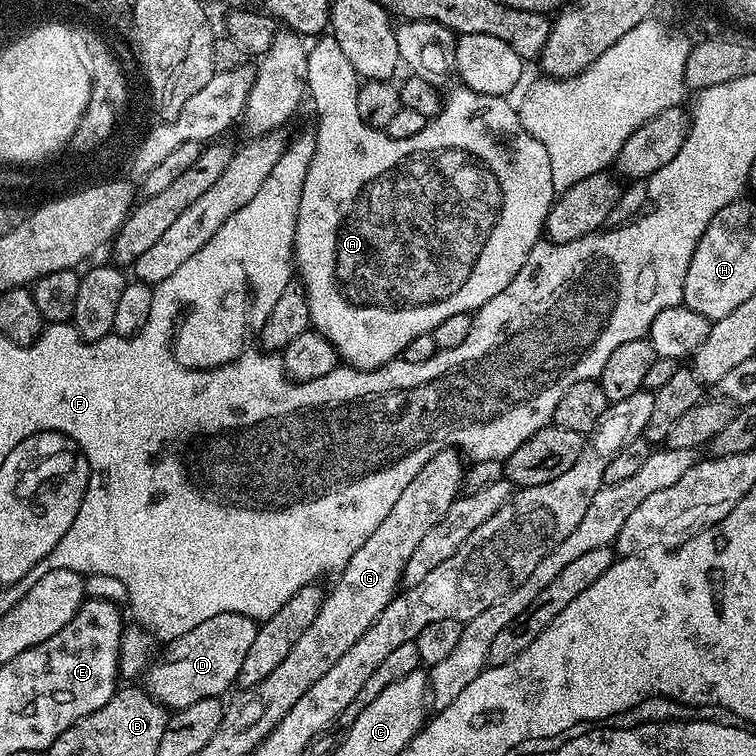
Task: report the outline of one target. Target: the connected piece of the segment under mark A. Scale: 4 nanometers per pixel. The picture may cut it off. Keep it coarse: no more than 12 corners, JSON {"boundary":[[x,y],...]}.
{"boundary":[[456,89],[364,148],[328,96],[292,258],[367,374],[541,243],[546,150]]}

